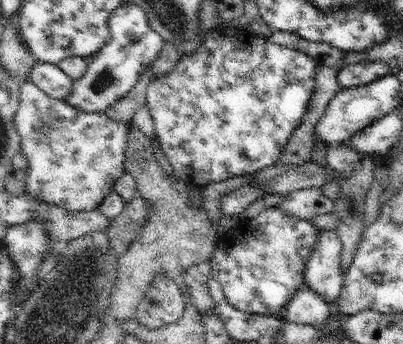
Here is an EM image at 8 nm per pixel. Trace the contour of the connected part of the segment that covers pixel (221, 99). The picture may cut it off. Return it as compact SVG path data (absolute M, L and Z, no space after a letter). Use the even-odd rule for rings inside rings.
M224 25L206 33L204 44L200 44L200 48L196 48L196 52L192 52L192 56L181 58L177 65L172 68L172 72L168 72L166 76L155 78L147 88L146 106L153 118L155 140L164 153L164 160L167 160L168 164L173 168L175 176L186 183L194 185L196 188L203 189L209 184L224 182L246 174L254 174L276 164L280 160L280 154L284 152L284 148L286 148L286 144L288 144L294 131L304 122L304 116L308 112L308 106L310 106L310 100L312 100L316 88L317 65L318 63L304 52L274 44L270 39L251 34L244 27L233 28L230 25Z

